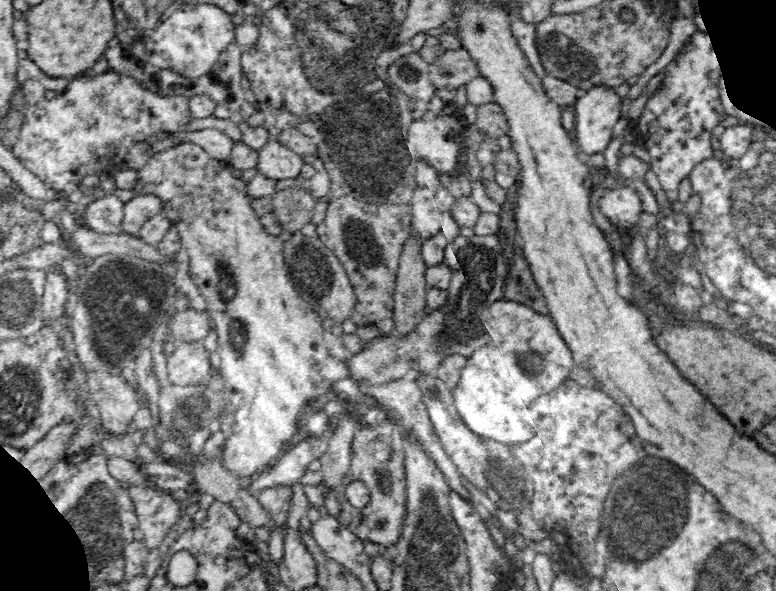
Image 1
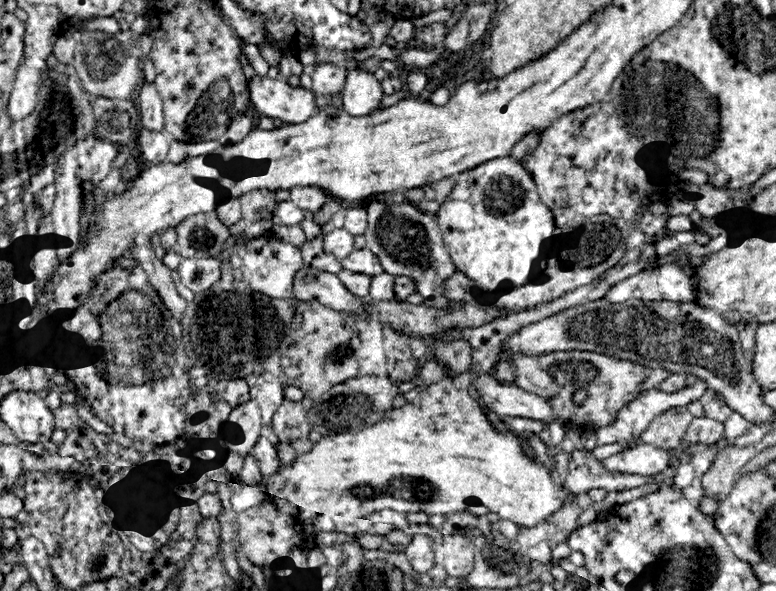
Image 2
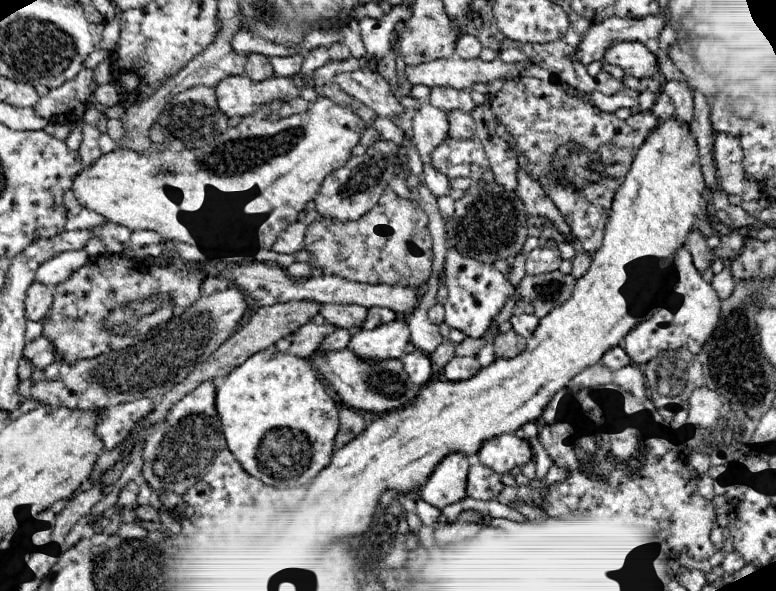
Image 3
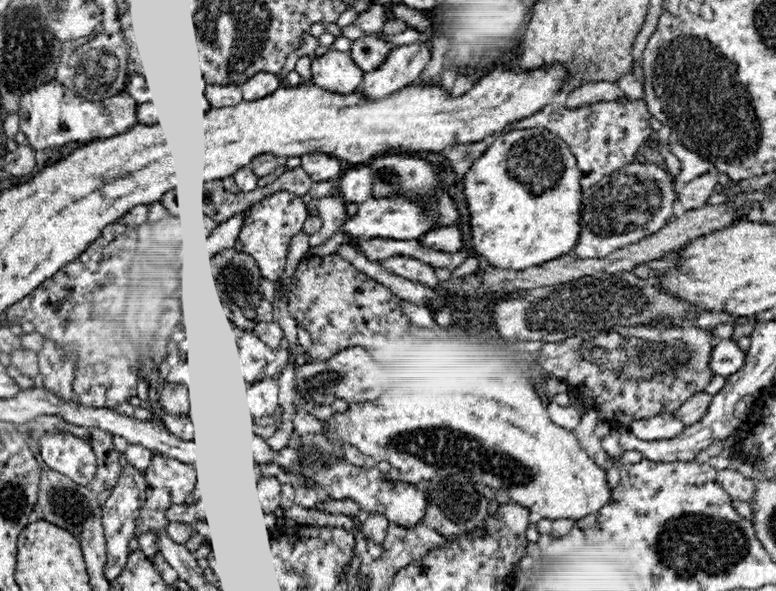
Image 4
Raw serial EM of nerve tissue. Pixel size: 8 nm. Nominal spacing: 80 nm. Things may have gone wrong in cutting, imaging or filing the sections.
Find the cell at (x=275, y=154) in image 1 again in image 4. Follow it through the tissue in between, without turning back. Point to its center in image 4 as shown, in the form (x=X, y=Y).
(x=261, y=398)

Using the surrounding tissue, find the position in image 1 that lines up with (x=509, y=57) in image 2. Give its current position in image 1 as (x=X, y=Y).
(x=670, y=350)

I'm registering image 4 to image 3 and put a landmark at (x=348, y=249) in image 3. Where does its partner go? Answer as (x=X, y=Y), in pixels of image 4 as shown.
(x=378, y=318)

